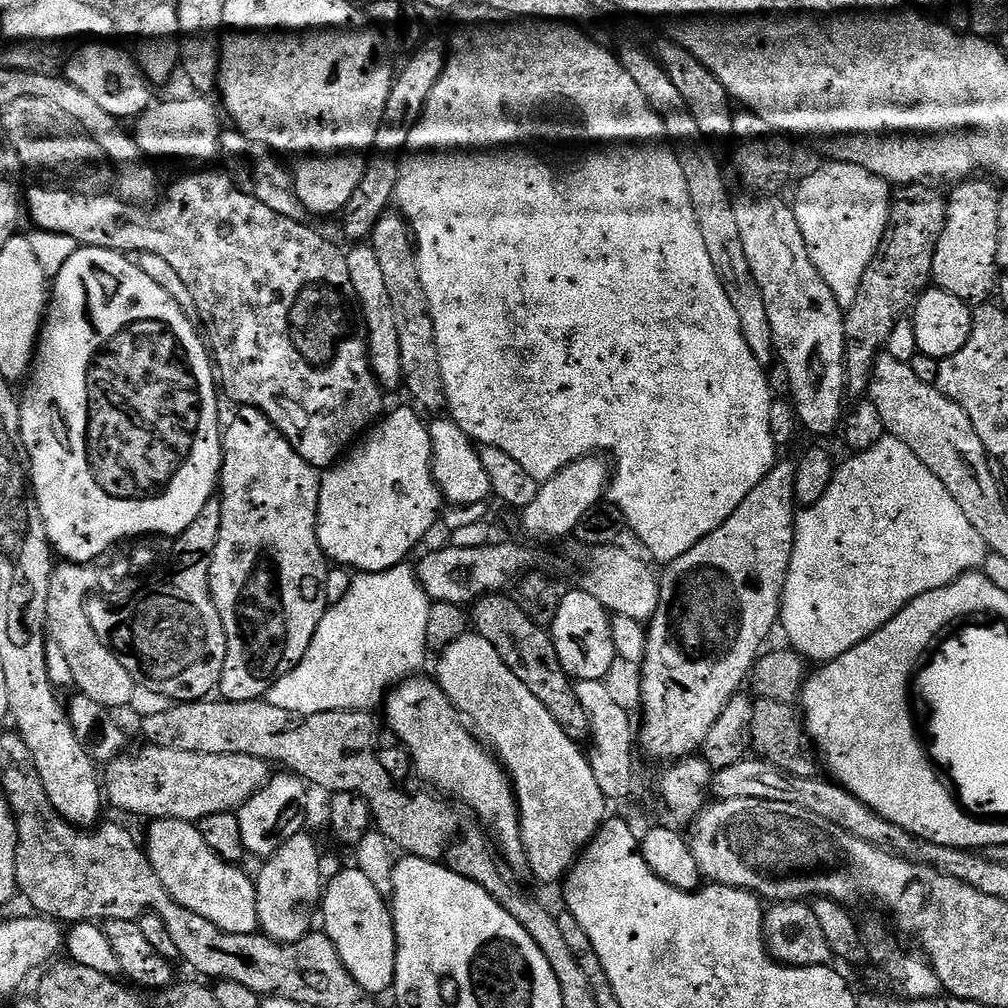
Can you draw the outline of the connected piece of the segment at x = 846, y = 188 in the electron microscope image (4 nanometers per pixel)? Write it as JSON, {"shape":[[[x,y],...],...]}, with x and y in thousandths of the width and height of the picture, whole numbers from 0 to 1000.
{"shape":[[[821,159],[794,183],[788,205],[796,236],[804,248],[804,260],[815,272],[819,284],[834,306],[840,308],[853,287],[855,272],[869,254],[875,236],[882,228],[881,217],[887,201],[887,187],[880,179],[863,173],[843,161]]]}

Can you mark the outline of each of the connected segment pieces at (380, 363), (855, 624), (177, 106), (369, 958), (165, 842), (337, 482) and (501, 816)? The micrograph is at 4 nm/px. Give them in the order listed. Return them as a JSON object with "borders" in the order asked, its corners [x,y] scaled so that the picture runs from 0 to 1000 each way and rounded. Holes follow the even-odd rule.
{"borders":[[[[357,240],[346,245],[343,250],[343,265],[347,268],[347,280],[351,280],[351,292],[357,301],[357,312],[361,315],[361,324],[365,327],[365,357],[369,360],[369,370],[373,373],[378,385],[388,387],[397,385],[401,379],[399,371],[399,347],[395,347],[395,319],[391,319],[391,304],[387,300],[387,292],[383,288],[383,280],[379,273],[379,264],[375,261],[375,252],[371,252],[368,241]]],[[[879,431],[870,440],[863,442],[863,446],[848,449],[847,455],[849,464],[830,463],[829,473],[823,478],[823,486],[819,486],[819,490],[815,490],[810,500],[801,501],[802,540],[791,538],[782,559],[782,572],[778,578],[778,595],[774,599],[772,619],[775,624],[778,622],[778,627],[786,638],[783,640],[802,657],[829,655],[839,649],[839,645],[851,641],[851,637],[863,633],[863,629],[867,629],[880,615],[887,613],[887,609],[891,609],[907,593],[923,589],[923,585],[931,585],[946,577],[951,571],[957,571],[959,567],[975,564],[978,554],[982,551],[978,538],[974,538],[974,530],[970,530],[970,526],[962,522],[962,514],[958,514],[954,502],[950,502],[950,498],[942,494],[942,486],[938,486],[938,482],[935,482],[935,478],[931,478],[931,474],[927,474],[927,470],[923,470],[923,466],[919,466],[915,458],[911,458],[907,446],[903,446],[899,438],[891,438],[891,435]]],[[[190,93],[190,96],[188,99],[167,99],[164,103],[159,103],[159,101],[152,102],[151,106],[146,107],[143,112],[134,120],[135,127],[133,126],[133,134],[135,140],[137,141],[137,145],[143,151],[143,154],[148,157],[154,157],[154,155],[160,155],[163,159],[191,159],[191,164],[194,165],[206,165],[210,158],[215,158],[218,155],[218,132],[220,130],[220,124],[218,124],[218,115],[219,112],[216,110],[214,112],[214,107],[212,104],[209,103],[209,98],[203,97],[201,94],[198,93]]],[[[347,859],[329,874],[324,874],[319,885],[319,909],[321,928],[331,935],[333,944],[339,950],[343,962],[367,987],[377,990],[381,983],[393,975],[393,921],[389,917],[386,894],[371,881],[367,872]]],[[[152,813],[146,818],[147,821],[147,837],[145,833],[145,844],[147,853],[153,859],[153,863],[157,867],[157,871],[161,875],[161,879],[165,879],[165,883],[173,891],[173,895],[177,895],[185,903],[192,903],[192,907],[200,907],[200,911],[204,911],[204,915],[212,915],[212,919],[216,919],[216,923],[224,923],[228,927],[248,927],[254,925],[258,919],[256,911],[256,899],[254,898],[254,878],[249,868],[245,869],[241,865],[241,860],[229,857],[220,852],[216,847],[212,847],[212,843],[208,843],[208,839],[204,837],[204,831],[200,831],[197,820],[189,813]]],[[[409,405],[386,408],[340,455],[318,471],[313,533],[330,561],[354,568],[393,563],[406,555],[404,552],[424,534],[425,527],[434,523],[438,493],[429,469],[429,439],[422,414]]],[[[421,669],[407,671],[384,688],[380,702],[390,728],[409,749],[414,768],[423,777],[430,778],[434,787],[447,792],[467,806],[477,818],[483,819],[486,832],[499,856],[505,862],[508,860],[512,865],[520,865],[524,861],[524,848],[520,845],[516,802],[511,798],[512,783],[508,780],[508,771],[501,766],[495,753],[477,737],[461,711],[448,699],[446,692],[442,692],[436,678],[429,673],[424,675]],[[496,785],[500,785],[500,794],[505,802],[496,802],[492,794],[484,795],[487,786]]]]}

